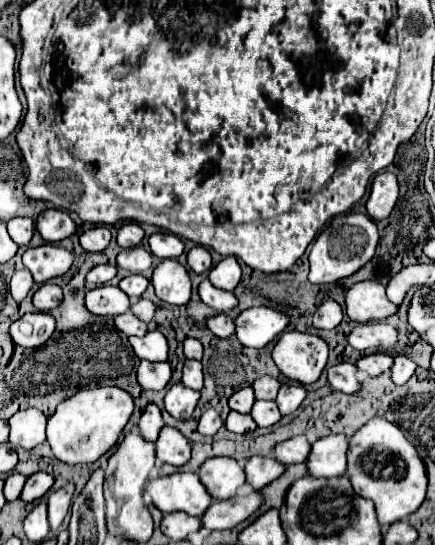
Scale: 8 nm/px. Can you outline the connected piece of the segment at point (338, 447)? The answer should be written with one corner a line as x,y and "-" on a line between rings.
330,434
314,442
306,462
310,476
342,476
346,472
348,448
350,444
344,434

